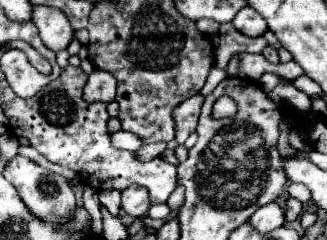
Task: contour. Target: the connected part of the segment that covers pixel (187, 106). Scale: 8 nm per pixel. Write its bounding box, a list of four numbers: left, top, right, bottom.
[172,93,204,145]

